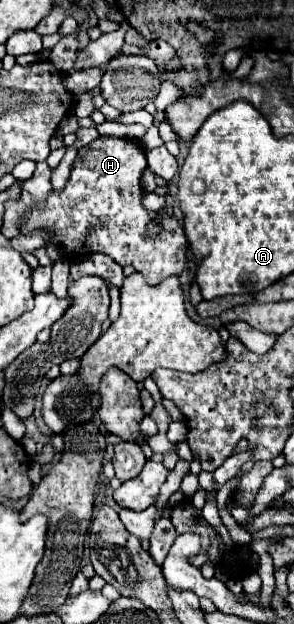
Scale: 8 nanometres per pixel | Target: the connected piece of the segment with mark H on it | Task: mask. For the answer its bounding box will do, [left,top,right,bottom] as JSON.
[21,137,187,285]

